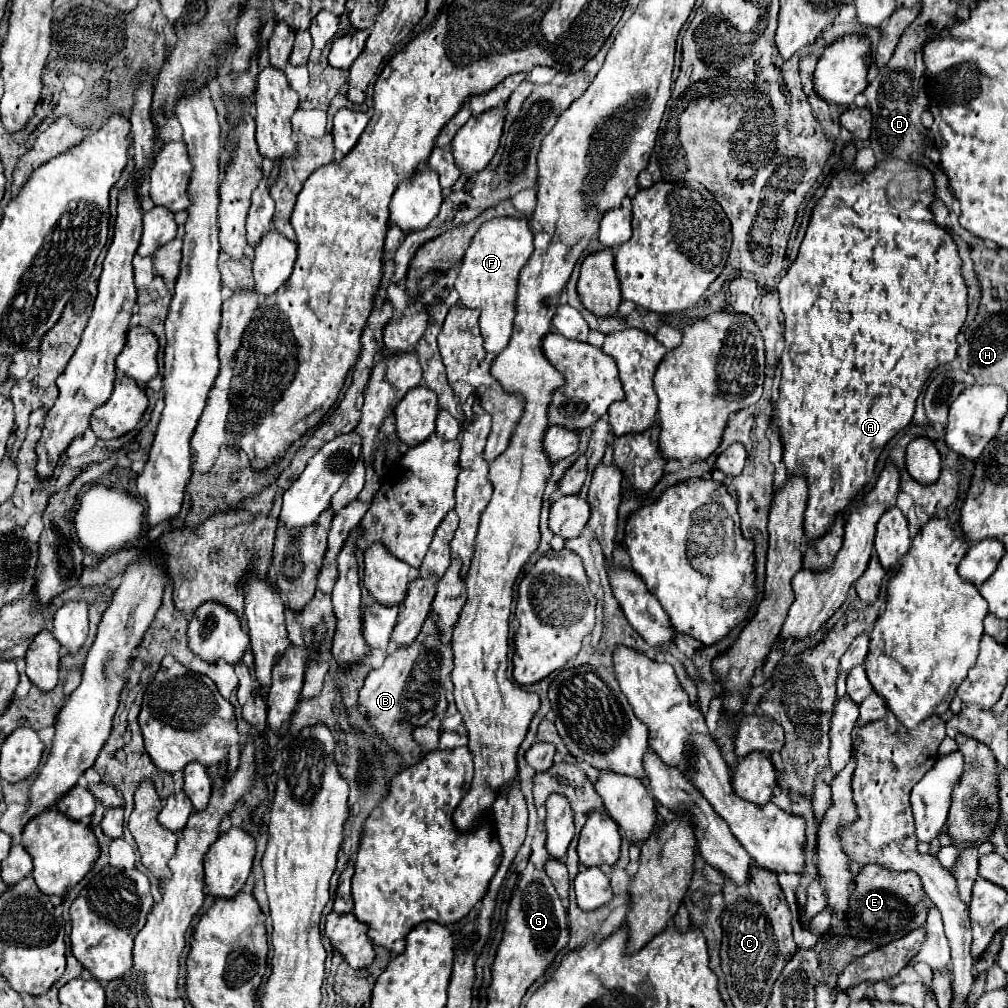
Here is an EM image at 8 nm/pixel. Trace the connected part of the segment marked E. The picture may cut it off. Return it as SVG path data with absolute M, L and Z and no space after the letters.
M864 865L860 873L854 879L856 889L850 893L850 905L846 911L846 923L848 923L848 933L856 939L870 941L876 947L882 947L912 929L922 927L926 921L926 903L930 899L924 897L922 883L918 875L912 871L886 871L884 867L874 867L874 865Z

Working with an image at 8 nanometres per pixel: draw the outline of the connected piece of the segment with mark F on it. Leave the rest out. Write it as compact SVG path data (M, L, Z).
M500 217L486 221L472 237L470 247L460 265L454 289L458 291L460 307L480 309L480 331L484 337L484 349L500 353L512 335L514 321L514 299L518 273L532 255L532 231L528 219Z

